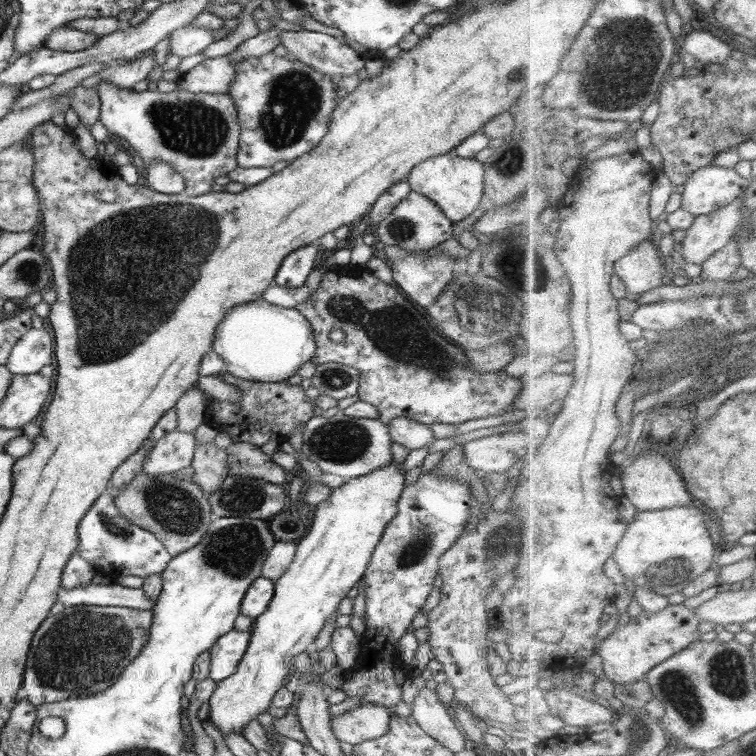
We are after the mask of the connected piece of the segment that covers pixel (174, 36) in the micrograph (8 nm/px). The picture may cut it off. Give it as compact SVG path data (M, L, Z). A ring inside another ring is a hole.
M188 24L175 30L169 36L170 54L186 58L193 54L200 54L204 48L208 48L214 42L214 36L211 30L206 28L196 28Z

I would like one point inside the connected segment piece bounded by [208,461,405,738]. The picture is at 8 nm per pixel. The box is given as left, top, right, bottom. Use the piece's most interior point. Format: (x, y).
(334, 554)

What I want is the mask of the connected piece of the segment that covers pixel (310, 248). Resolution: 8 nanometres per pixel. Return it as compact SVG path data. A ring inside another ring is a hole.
M314 242L286 255L276 271L275 283L288 288L304 285L310 273L316 268L316 256L320 248L319 243Z

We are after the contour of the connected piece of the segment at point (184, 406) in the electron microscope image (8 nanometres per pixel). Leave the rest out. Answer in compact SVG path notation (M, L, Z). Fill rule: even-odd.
M192 386L187 394L178 398L173 407L177 413L178 431L194 433L201 424L206 424L207 400L199 386Z

